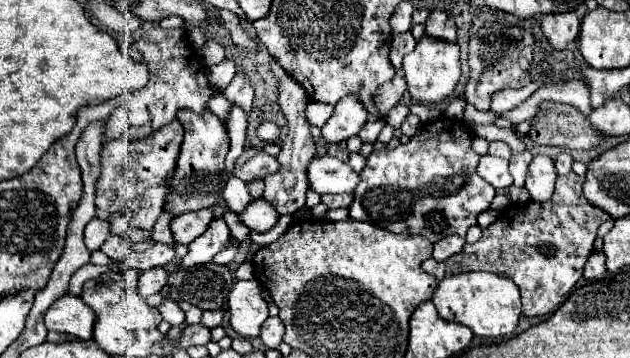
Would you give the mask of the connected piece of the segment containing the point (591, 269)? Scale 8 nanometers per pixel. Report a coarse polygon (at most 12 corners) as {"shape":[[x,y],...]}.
{"shape":[[592,252],[584,266],[584,278],[606,274],[604,254]]}

